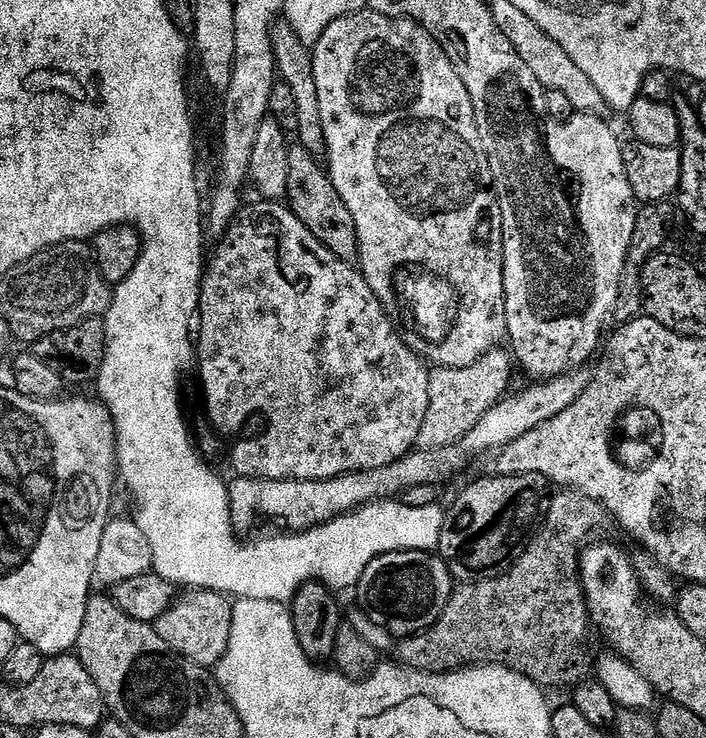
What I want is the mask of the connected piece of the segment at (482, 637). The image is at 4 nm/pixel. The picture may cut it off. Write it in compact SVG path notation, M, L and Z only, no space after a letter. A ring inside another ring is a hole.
M564 490L557 500L551 501L543 517L544 529L531 537L527 550L514 562L508 572L477 579L476 584L464 584L453 591L440 621L427 632L405 636L399 641L399 663L417 672L443 674L449 670L464 670L469 666L502 664L528 676L545 690L551 688L575 689L589 679L594 660L588 657L588 628L590 617L580 579L580 557L584 539L595 528L604 524L606 512L597 501Z

